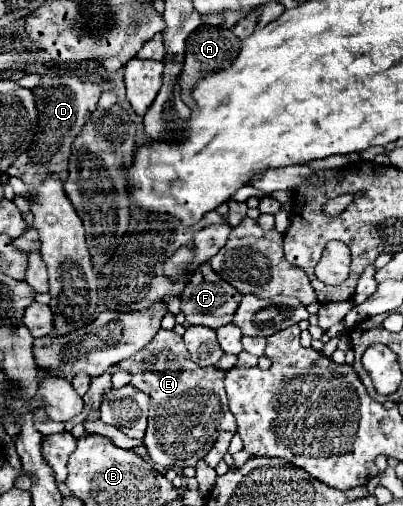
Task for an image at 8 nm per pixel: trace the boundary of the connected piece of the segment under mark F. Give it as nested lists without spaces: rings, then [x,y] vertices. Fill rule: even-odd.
[[[206,263],[204,267],[200,267],[190,277],[180,299],[182,299],[180,309],[186,315],[186,321],[190,325],[204,325],[204,327],[210,327],[210,329],[218,329],[222,325],[232,323],[232,317],[234,317],[234,313],[236,313],[236,309],[242,301],[242,295],[236,289],[232,289],[232,285],[228,285],[218,273],[212,273],[210,263]]]

